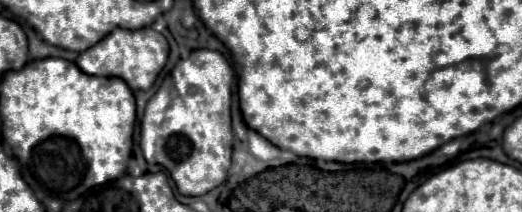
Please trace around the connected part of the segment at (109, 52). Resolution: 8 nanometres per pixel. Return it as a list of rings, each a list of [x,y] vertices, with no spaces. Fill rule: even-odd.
[[[151,27],[143,29],[115,29],[97,45],[89,47],[77,57],[77,65],[81,71],[89,75],[103,75],[103,77],[121,77],[133,91],[149,89],[157,79],[159,71],[165,67],[169,55],[167,39]]]

